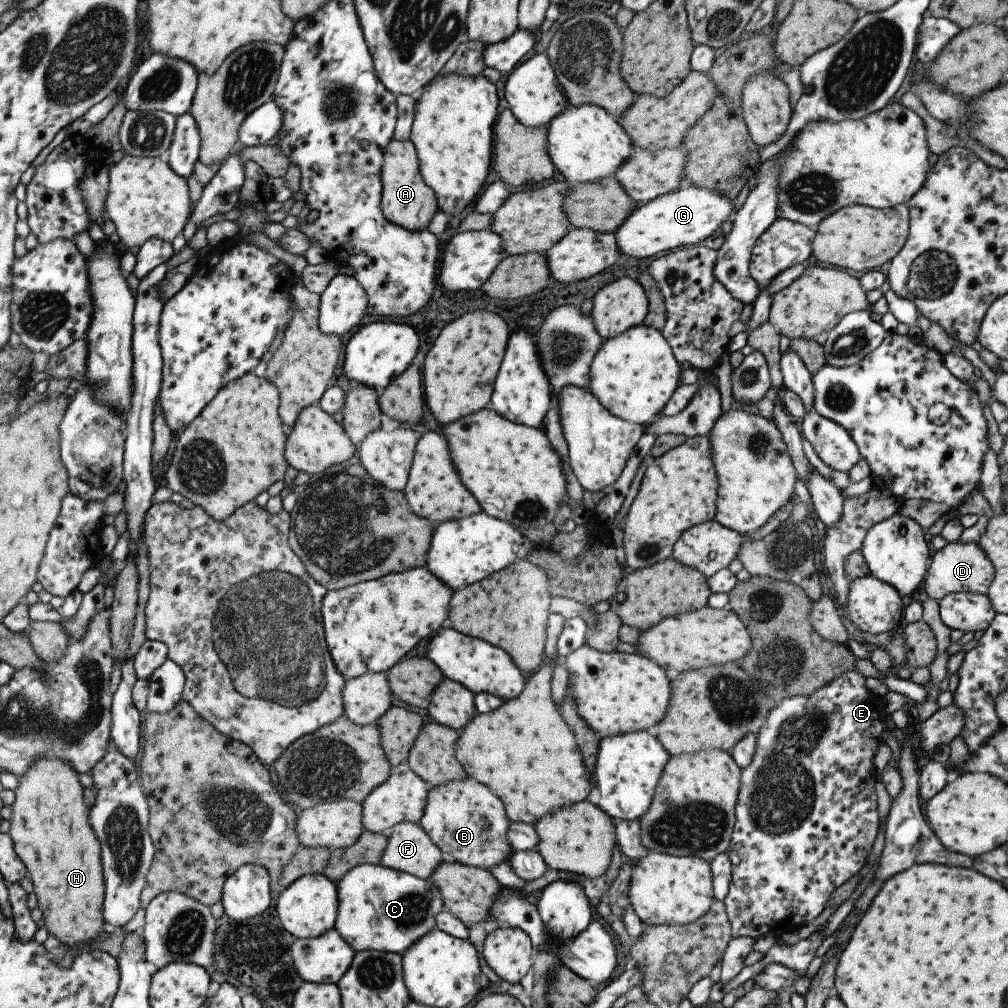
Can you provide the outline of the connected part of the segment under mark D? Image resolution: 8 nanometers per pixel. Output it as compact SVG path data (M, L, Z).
M947 543L931 556L931 562L929 562L923 579L923 588L927 598L935 602L939 602L944 596L951 593L969 592L985 595L992 581L993 571L994 568L988 557L975 543Z

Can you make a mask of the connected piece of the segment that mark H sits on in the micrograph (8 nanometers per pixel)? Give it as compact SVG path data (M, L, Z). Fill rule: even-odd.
M36 759L17 777L18 786L14 789L14 801L10 806L12 815L9 820L10 836L13 850L25 865L32 892L43 918L44 928L67 949L95 940L99 933L106 929L102 919L102 902L104 884L100 861L100 844L93 834L88 821L88 807L83 802L82 787L77 773L61 759Z

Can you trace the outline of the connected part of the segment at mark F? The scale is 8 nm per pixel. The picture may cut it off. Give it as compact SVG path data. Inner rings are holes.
M395 823L386 833L387 844L382 852L380 864L393 870L409 873L417 878L427 880L435 867L443 860L442 853L433 841L421 830L417 823Z

